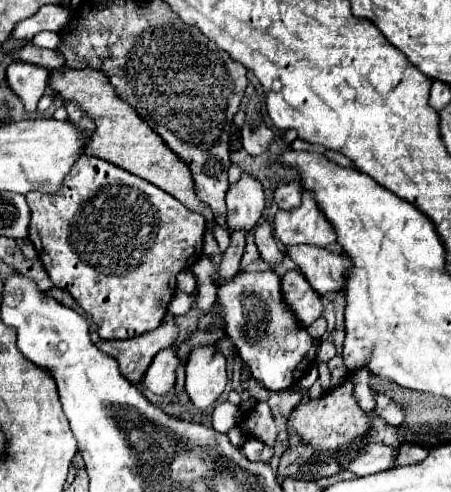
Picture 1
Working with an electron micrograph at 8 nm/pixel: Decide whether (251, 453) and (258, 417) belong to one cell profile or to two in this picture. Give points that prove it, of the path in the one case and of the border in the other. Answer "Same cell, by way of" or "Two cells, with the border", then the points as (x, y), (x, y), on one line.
Two cells, with the border (250, 435), (252, 435), (254, 438), (260, 439), (261, 441), (264, 441), (267, 445), (273, 446)

